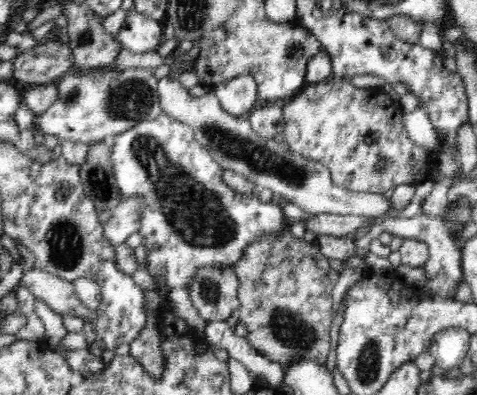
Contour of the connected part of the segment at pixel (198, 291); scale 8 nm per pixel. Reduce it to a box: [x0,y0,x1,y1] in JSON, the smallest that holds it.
[189,267,239,321]

